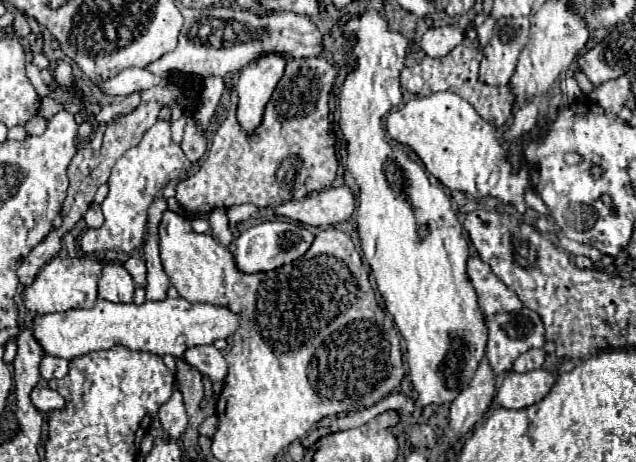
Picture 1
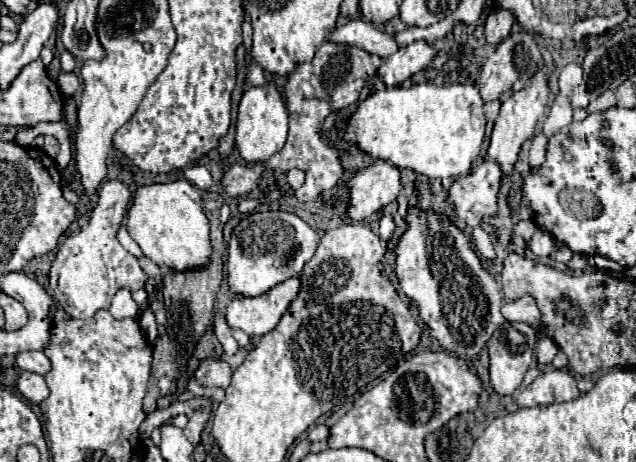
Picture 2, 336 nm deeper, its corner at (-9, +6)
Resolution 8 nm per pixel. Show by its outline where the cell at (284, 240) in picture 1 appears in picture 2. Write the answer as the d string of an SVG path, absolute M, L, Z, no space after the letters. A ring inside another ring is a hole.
M252 213L244 221L240 221L230 237L228 243L228 287L236 295L242 297L258 297L278 283L296 277L304 263L314 255L318 247L320 237L310 229L308 223L304 223L294 213ZM280 223L280 227L278 227ZM282 225L288 227L288 231L282 231Z

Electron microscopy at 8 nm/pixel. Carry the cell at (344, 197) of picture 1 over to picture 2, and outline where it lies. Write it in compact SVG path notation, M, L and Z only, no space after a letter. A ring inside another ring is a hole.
M374 161L350 179L348 217L362 221L384 205L392 203L402 191L402 173L388 161Z

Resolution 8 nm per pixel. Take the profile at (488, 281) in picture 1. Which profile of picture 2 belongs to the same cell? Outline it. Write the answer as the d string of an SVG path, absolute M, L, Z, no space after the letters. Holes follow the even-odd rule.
M524 295L518 301L504 301L502 305L502 315L510 323L528 323L532 327L540 327L540 311L536 307L536 301L530 295Z

